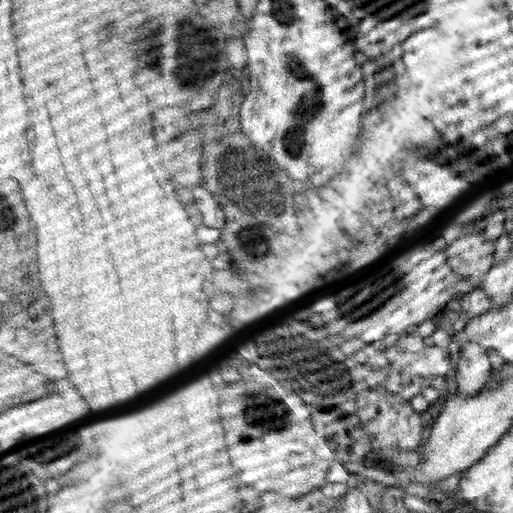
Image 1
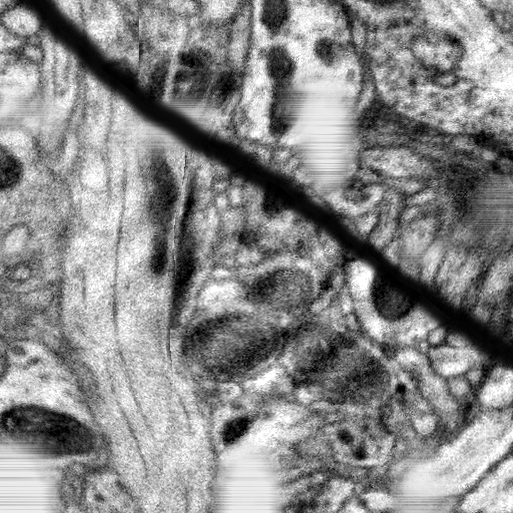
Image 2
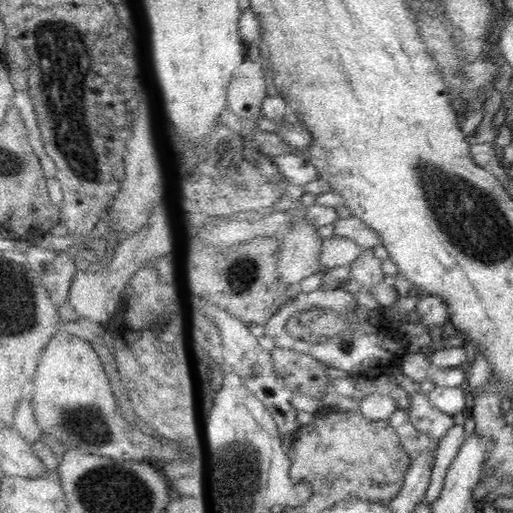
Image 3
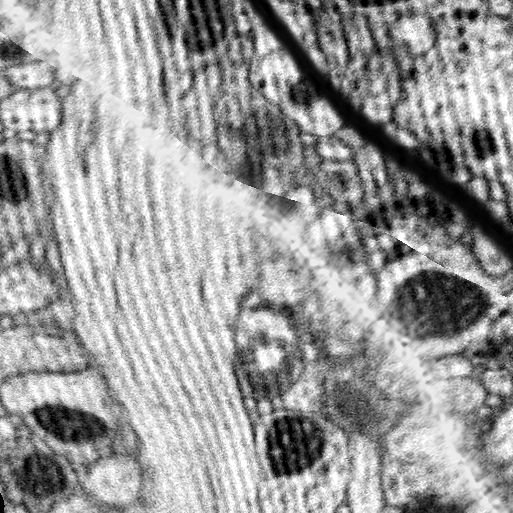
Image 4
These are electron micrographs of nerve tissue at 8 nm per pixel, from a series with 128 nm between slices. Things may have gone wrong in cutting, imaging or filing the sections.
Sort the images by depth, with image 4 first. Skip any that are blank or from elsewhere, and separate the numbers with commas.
4, 1, 2, 3

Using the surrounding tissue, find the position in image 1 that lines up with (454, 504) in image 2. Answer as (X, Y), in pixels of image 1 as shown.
(422, 503)

